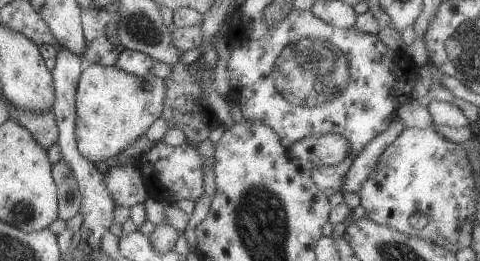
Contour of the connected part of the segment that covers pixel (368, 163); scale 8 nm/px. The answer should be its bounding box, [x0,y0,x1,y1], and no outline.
[340,117,406,195]

